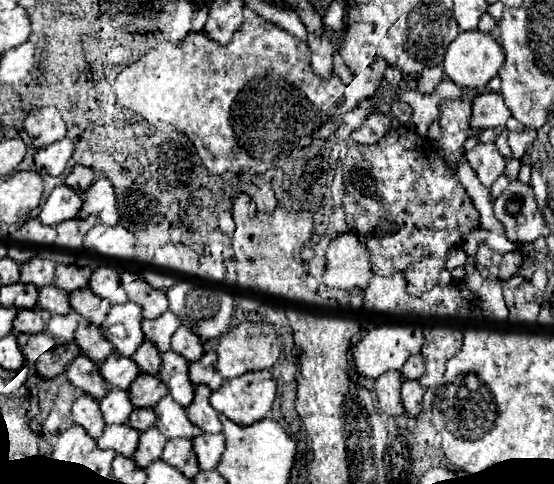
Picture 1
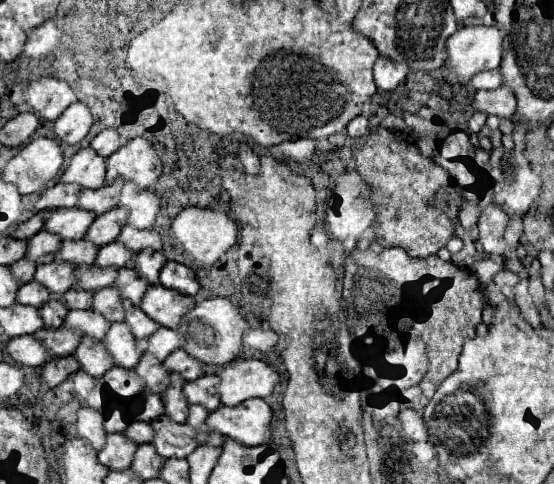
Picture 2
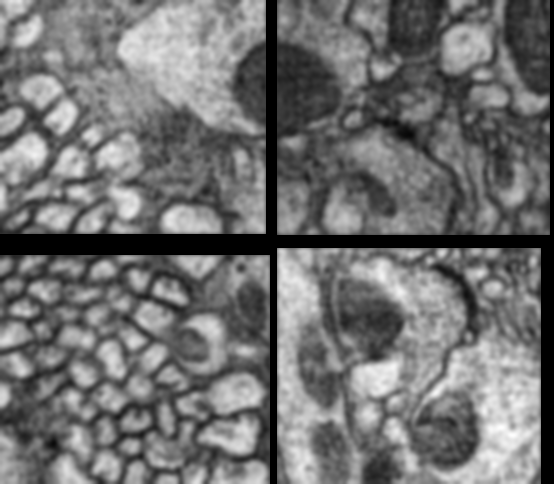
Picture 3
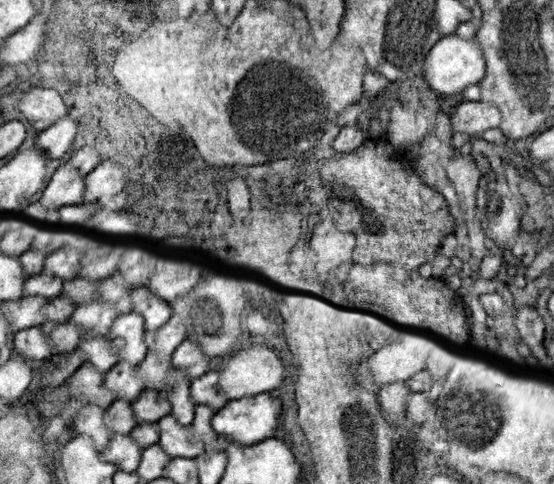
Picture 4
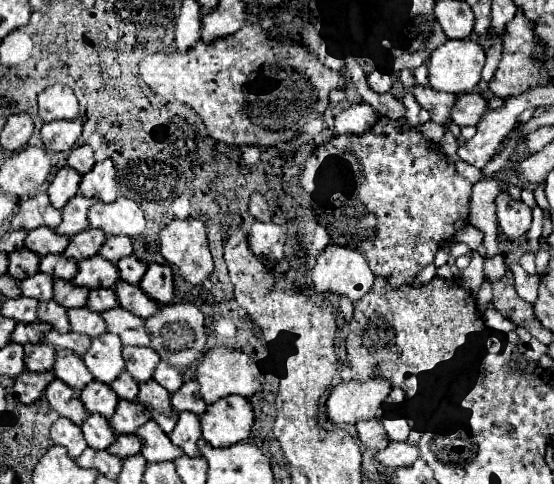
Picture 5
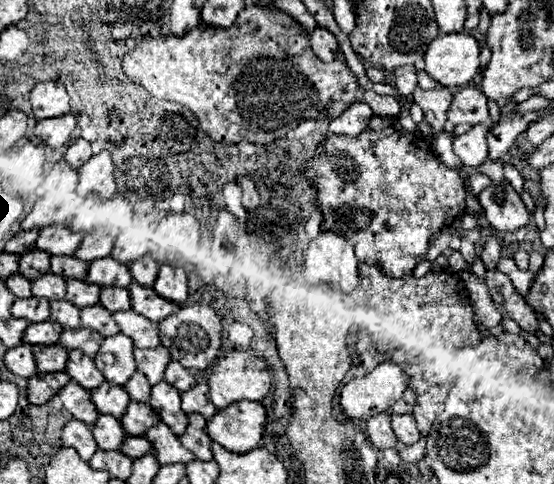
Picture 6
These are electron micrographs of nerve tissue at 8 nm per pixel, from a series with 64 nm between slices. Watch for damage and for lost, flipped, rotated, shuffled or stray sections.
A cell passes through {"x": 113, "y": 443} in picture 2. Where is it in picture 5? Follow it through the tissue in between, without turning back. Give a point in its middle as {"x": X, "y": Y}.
{"x": 111, "y": 466}

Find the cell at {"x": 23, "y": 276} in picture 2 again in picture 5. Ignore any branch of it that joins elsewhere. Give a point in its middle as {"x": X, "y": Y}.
{"x": 10, "y": 289}

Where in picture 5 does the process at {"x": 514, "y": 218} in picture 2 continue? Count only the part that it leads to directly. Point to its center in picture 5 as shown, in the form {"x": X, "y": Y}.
{"x": 495, "y": 268}

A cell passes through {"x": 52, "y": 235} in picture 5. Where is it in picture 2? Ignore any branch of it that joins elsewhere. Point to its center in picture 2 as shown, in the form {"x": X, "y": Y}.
{"x": 73, "y": 223}

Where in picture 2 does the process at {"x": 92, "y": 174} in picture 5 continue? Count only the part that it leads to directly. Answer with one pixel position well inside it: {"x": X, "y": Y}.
{"x": 138, "y": 160}

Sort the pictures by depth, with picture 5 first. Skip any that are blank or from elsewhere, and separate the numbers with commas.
5, 6, 1, 4, 3, 2

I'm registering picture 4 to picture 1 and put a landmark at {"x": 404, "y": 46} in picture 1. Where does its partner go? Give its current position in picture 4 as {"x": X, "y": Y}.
{"x": 383, "y": 52}

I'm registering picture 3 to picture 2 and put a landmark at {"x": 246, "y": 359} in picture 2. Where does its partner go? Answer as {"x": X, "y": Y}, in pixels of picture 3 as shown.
{"x": 239, "y": 372}

